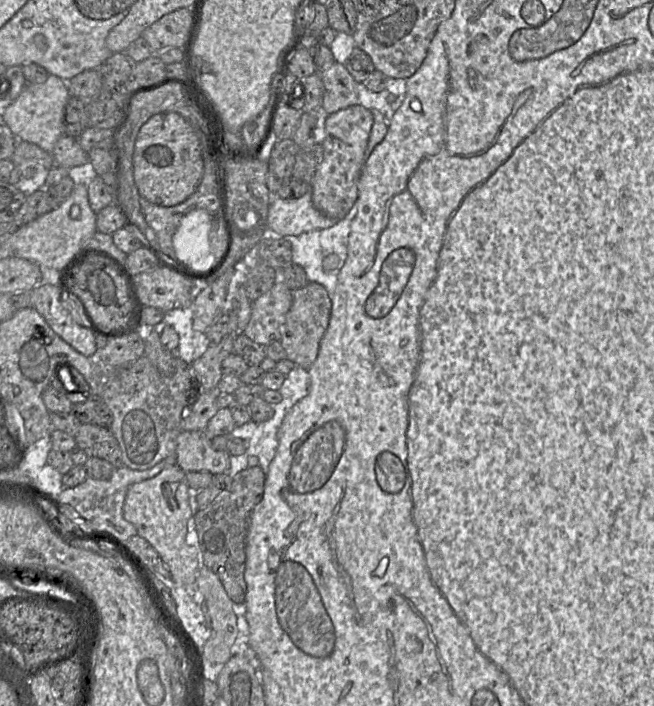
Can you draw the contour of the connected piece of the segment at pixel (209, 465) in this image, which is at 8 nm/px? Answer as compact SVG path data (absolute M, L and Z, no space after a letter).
M206 430L180 432L175 455L176 465L184 472L208 471L216 475L230 467L230 454L225 450L215 450Z

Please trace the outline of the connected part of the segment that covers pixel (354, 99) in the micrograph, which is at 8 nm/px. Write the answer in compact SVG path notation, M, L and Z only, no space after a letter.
M334 60L326 69L319 70L324 84L322 112L332 114L358 104L357 82L344 64Z

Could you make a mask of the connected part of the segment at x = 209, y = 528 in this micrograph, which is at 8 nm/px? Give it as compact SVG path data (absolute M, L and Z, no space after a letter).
M261 465L248 466L233 476L232 486L228 491L223 491L211 503L193 514L200 566L207 567L218 576L233 603L245 602L247 585L244 572L250 515L263 497L265 479L266 469Z

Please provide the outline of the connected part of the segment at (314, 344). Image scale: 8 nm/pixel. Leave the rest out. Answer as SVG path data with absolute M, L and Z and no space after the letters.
M308 282L306 286L293 290L293 301L286 315L280 342L286 352L286 358L296 366L309 369L315 361L320 341L329 324L331 305L327 290L319 283Z

